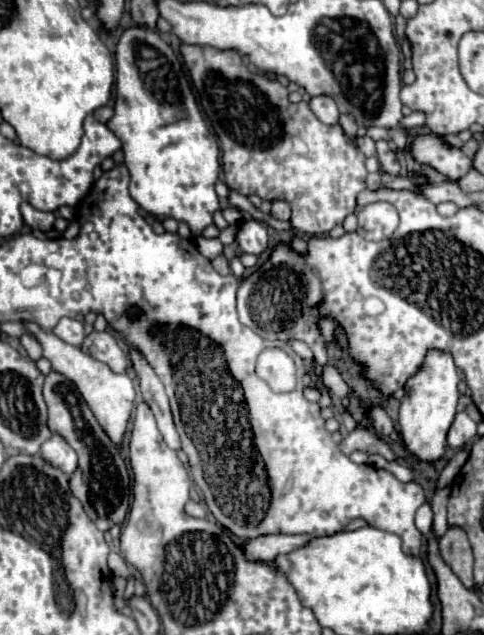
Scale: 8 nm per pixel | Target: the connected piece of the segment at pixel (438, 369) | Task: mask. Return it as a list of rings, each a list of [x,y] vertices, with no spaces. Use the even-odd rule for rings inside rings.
[[[429,349],[423,365],[405,383],[405,397],[399,409],[399,431],[405,447],[421,461],[437,461],[447,449],[447,431],[457,413],[459,373],[453,357],[447,351]]]

